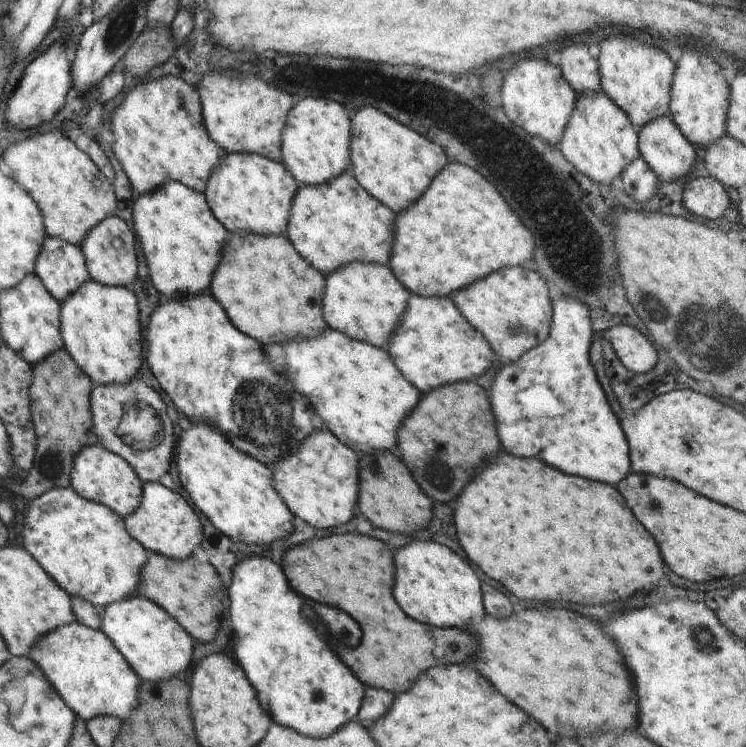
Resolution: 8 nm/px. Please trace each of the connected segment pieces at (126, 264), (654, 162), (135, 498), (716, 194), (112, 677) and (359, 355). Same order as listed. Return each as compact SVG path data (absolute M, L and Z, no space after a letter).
M114 216L99 222L80 247L91 278L111 287L125 287L134 282L137 275L136 241L134 233L123 219Z
M670 116L651 120L638 130L638 134L641 157L660 181L674 182L694 170L697 161L695 148L684 138Z
M102 445L84 447L73 458L71 487L86 500L104 504L123 519L137 509L142 500L143 482L134 469L117 454Z
M701 177L688 182L683 193L685 207L702 218L718 220L730 207L728 190L713 177Z
M78 622L70 623L48 633L38 641L30 654L30 658L41 668L61 699L85 722L102 715L125 721L139 704L137 694L142 680L102 630L94 630Z
M326 328L320 336L313 339L270 343L264 345L263 350L277 373L285 376L285 379L309 400L310 406L326 428L332 431L344 446L352 448L358 455L380 449L397 452L397 436L401 423L416 408L422 394L404 378L387 350L350 338L330 328Z

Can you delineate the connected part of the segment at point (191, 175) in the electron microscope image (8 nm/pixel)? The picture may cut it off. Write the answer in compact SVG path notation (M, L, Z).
M165 76L154 82L140 84L127 92L125 99L113 113L110 129L115 136L114 143L110 146L122 164L134 193L139 195L152 192L170 181L181 182L203 194L213 169L226 154L225 150L210 138L204 126L201 98L197 88L175 76Z

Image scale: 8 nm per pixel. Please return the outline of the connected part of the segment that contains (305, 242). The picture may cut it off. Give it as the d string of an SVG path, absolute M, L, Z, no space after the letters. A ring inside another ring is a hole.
M342 173L328 183L299 187L293 198L286 236L300 256L324 276L354 261L389 266L396 217L370 196L351 173Z

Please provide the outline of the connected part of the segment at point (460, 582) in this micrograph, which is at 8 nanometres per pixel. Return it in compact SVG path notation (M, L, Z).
M414 539L404 548L395 550L393 559L395 584L392 594L411 619L431 627L464 628L481 621L487 614L476 572L448 546Z

